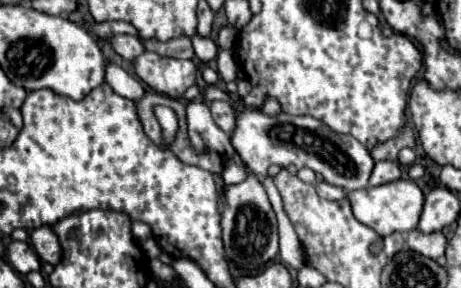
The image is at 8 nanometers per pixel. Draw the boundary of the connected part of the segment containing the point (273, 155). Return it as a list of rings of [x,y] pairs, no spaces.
[[[244,107],[236,115],[236,127],[232,131],[230,143],[240,155],[240,159],[244,161],[244,165],[238,166],[236,173],[235,165],[225,165],[221,176],[226,183],[240,183],[246,179],[245,165],[262,181],[268,177],[270,165],[282,165],[282,167],[294,165],[296,169],[308,167],[314,173],[320,173],[324,181],[330,185],[338,185],[344,187],[346,191],[354,191],[368,187],[368,177],[374,167],[368,149],[352,135],[340,135],[314,117],[296,117],[284,111],[270,117],[262,109]]]

